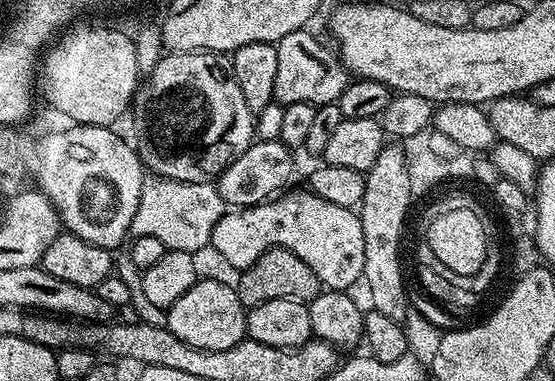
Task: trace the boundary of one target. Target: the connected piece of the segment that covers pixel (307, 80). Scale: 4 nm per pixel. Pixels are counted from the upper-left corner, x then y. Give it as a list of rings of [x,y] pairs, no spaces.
[[[311,30],[285,34],[275,45],[277,50],[277,78],[273,78],[273,94],[278,103],[286,106],[293,102],[309,102],[316,106],[334,104],[341,90],[349,82],[347,67],[334,47],[322,44]]]

